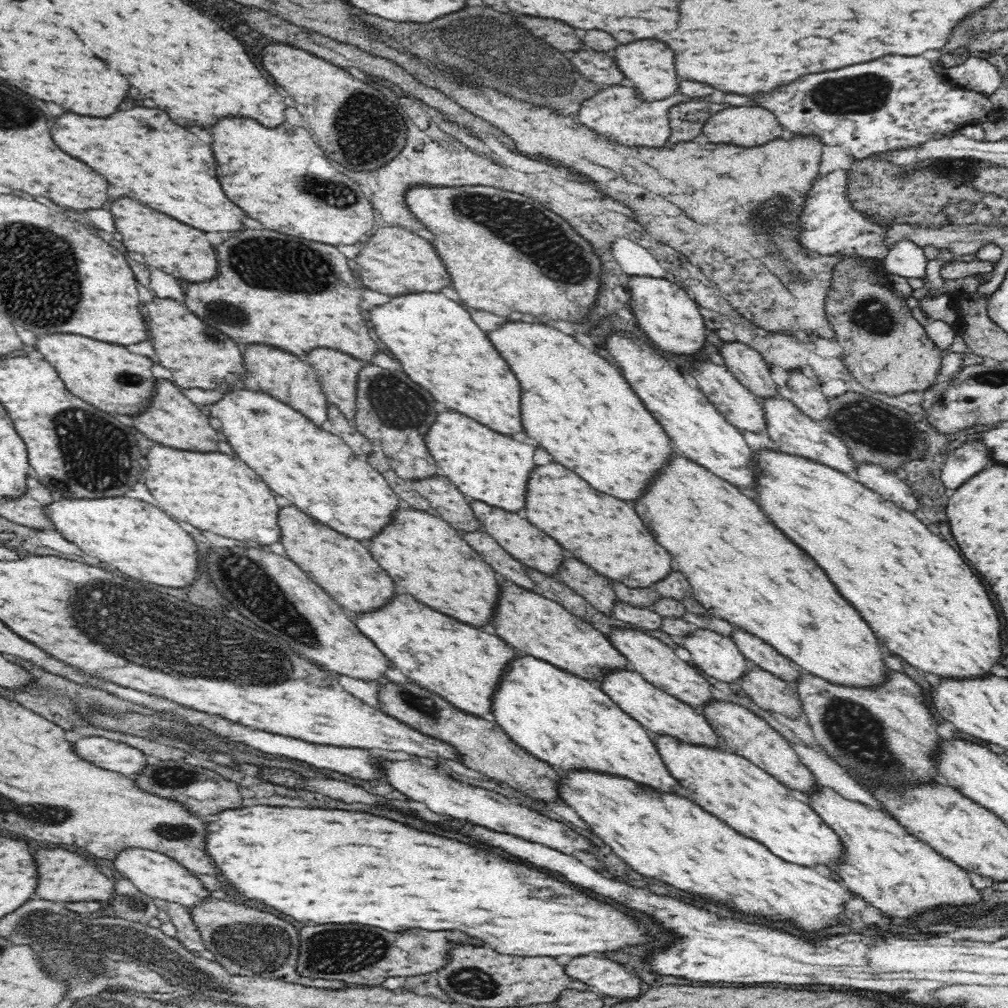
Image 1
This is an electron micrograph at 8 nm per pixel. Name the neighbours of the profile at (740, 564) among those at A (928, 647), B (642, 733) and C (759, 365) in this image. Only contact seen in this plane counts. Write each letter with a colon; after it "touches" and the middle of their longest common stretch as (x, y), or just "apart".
A: touches (817, 563)
B: apart
C: apart

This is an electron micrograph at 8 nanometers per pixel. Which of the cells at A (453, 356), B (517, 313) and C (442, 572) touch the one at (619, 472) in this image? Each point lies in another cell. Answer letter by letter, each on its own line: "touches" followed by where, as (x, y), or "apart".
A: touches (515, 375)
B: touches (522, 319)
C: apart

